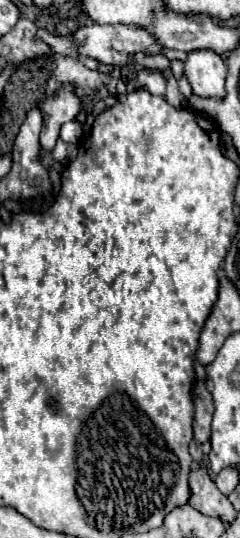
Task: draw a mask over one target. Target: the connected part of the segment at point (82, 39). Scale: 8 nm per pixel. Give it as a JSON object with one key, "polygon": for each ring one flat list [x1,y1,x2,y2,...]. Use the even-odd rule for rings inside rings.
{"polygon":[[88,25,76,29,72,35,74,47,80,55,98,59,108,65,128,65,136,51,160,53,162,45,144,29,130,25]]}

